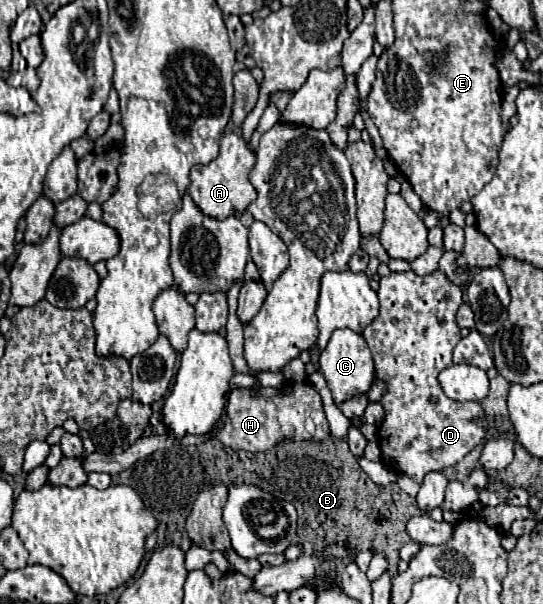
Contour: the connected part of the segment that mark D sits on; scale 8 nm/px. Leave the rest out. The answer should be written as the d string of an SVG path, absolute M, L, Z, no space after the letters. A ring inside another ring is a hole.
M393 272L387 278L379 280L379 316L363 330L363 338L367 340L377 378L387 382L387 390L381 398L385 408L385 420L379 426L379 446L383 454L383 462L399 472L413 478L417 484L423 482L427 472L445 470L455 466L469 454L481 440L485 438L485 428L477 424L477 418L483 418L483 408L479 402L455 402L445 396L439 386L439 372L453 364L451 352L459 342L459 326L455 322L455 314L463 304L463 292L457 284L453 284L443 272L433 272L429 276L417 276L415 272Z

